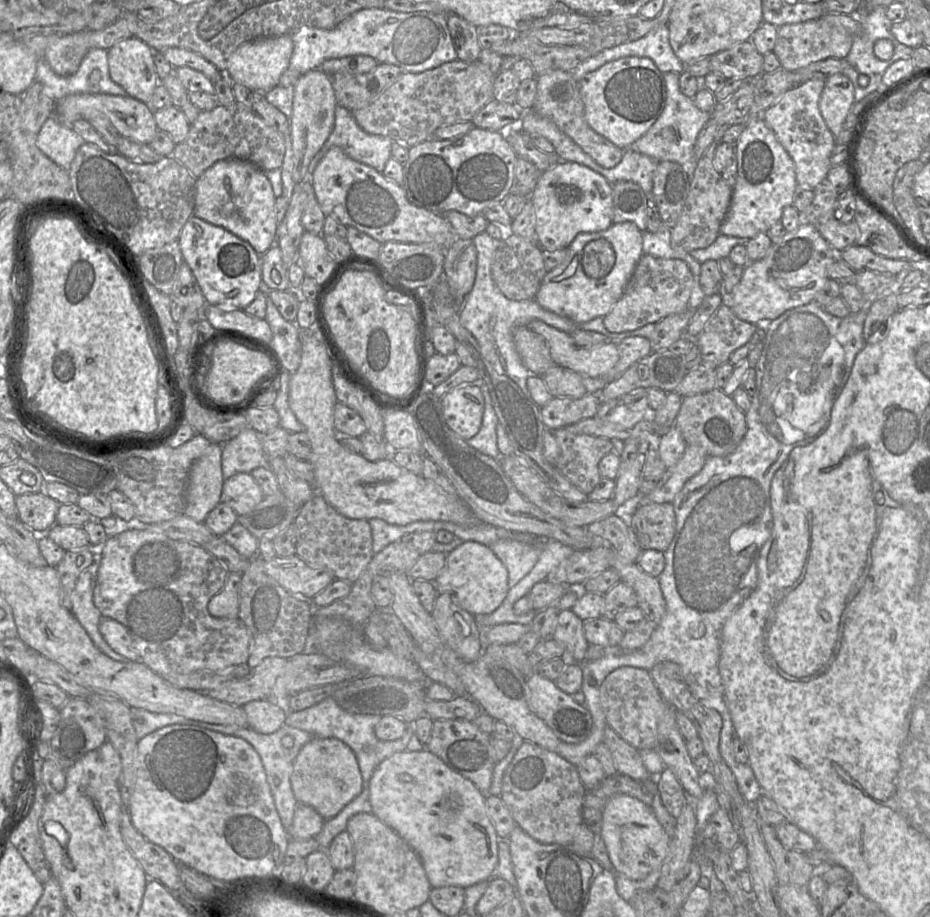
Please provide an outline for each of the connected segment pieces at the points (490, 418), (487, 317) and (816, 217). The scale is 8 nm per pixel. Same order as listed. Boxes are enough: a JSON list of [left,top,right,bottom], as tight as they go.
[[465,389,502,459],[459,232,656,393],[801,180,859,252]]

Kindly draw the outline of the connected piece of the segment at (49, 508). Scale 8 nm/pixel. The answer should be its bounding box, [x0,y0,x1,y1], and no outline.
[15,493,61,534]

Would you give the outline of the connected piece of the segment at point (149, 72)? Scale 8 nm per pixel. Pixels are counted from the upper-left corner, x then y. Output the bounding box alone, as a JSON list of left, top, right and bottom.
[107,36,160,104]

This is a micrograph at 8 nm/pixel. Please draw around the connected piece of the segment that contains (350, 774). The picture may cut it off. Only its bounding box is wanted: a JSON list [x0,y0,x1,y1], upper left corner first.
[290,738,364,820]

